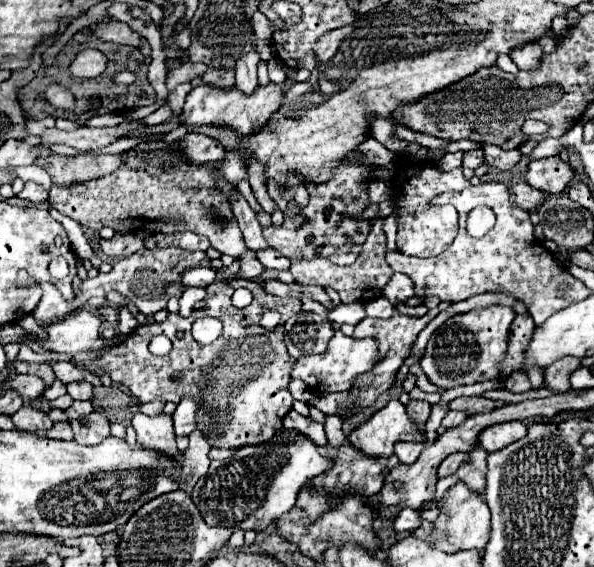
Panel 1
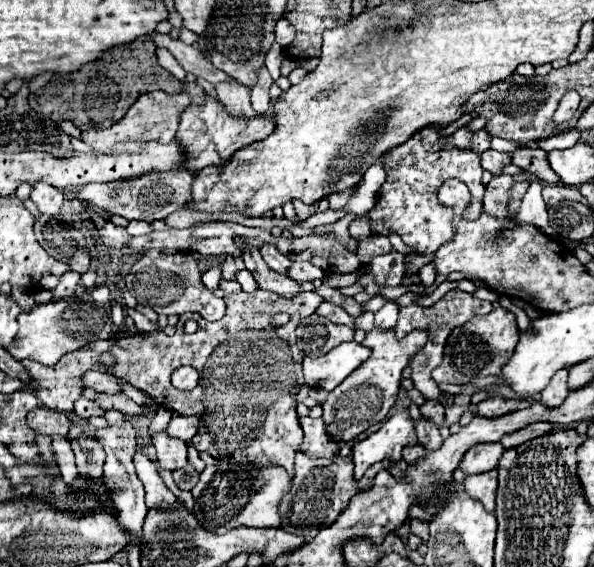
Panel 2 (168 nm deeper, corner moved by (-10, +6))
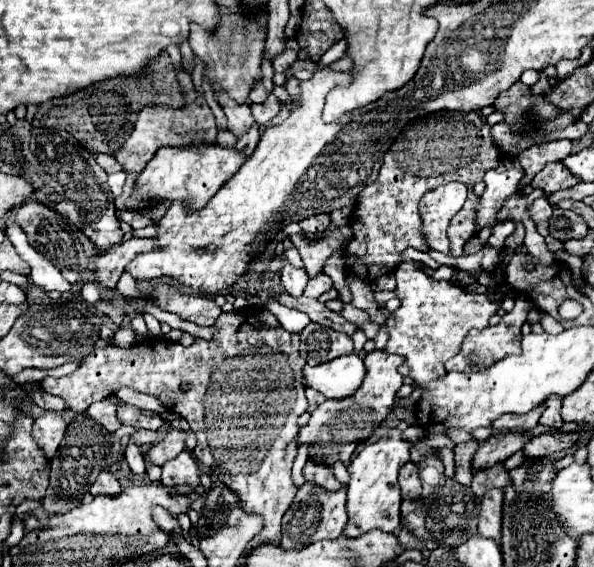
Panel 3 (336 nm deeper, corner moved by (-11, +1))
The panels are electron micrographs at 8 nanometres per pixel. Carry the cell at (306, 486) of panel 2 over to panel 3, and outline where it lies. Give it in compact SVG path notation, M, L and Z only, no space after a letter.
M305 481L293 499L293 505L283 515L281 547L295 549L295 547L305 547L309 543L321 541L321 539L337 539L347 525L345 495L347 495L347 487L341 487L339 491L329 493L327 489Z

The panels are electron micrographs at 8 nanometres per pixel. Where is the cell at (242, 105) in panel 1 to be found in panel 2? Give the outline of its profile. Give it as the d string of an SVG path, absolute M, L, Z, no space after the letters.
M206 96L206 104L202 106L190 106L180 116L180 126L176 132L176 142L180 144L184 152L184 170L198 172L206 166L222 166L228 162L234 152L238 152L244 146L250 146L258 140L264 140L274 132L274 120L272 116L256 116L252 120L246 118L234 118L226 114L224 106L216 102L214 98Z

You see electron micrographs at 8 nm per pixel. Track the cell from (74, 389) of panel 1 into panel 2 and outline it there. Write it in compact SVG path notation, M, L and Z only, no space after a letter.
M98 394L98 400L96 402L104 410L118 410L118 412L128 414L128 416L140 416L140 414L156 412L156 406L138 406L136 402L132 402L124 394Z

